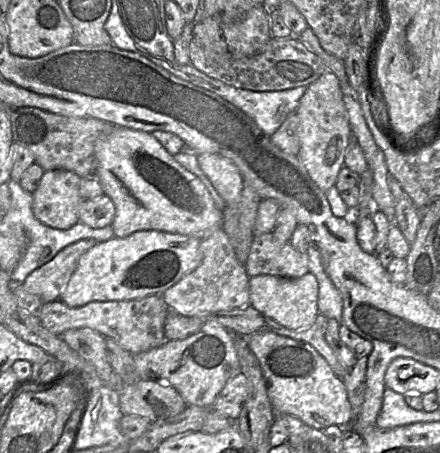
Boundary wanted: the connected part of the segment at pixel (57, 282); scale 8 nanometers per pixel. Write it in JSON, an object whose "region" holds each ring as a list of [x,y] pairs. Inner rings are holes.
{"region":[[[82,239],[60,250],[50,261],[31,272],[22,286],[44,303],[57,301],[77,267],[79,258],[99,242]]]}

